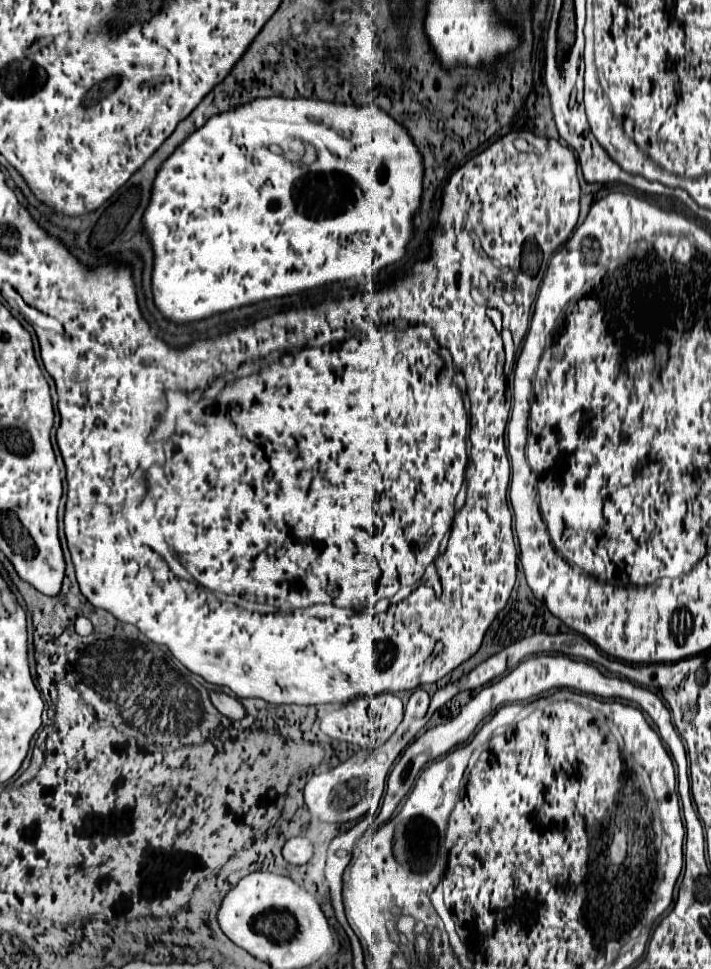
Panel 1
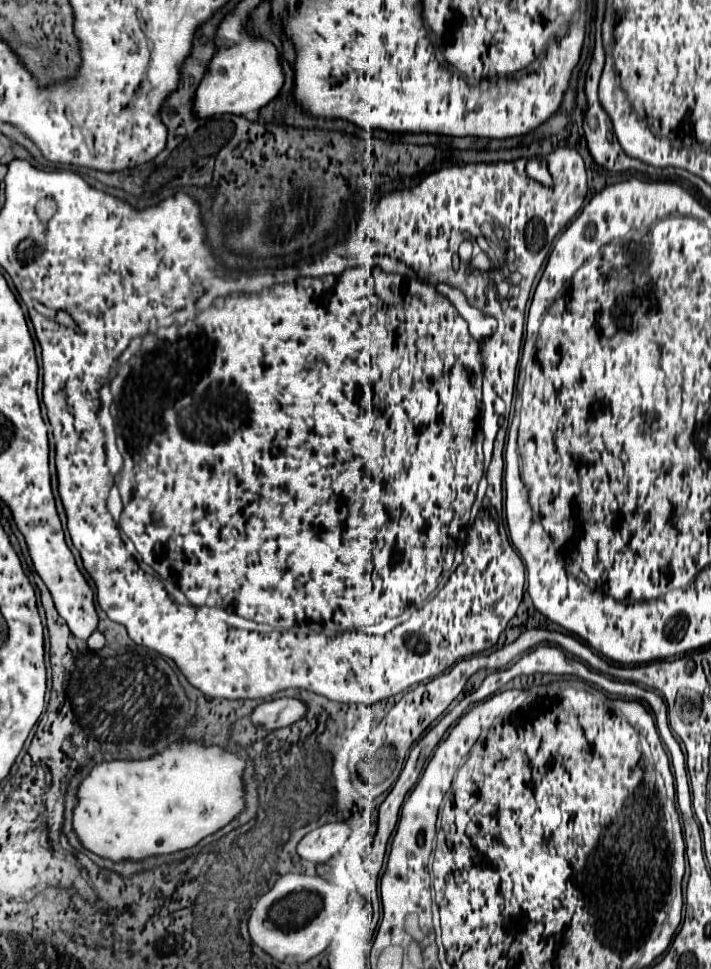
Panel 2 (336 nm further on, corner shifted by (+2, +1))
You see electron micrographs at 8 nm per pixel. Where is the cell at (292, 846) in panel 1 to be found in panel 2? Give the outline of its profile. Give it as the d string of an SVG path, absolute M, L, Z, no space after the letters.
M325 824L309 832L297 846L303 860L323 864L339 852L339 824Z

